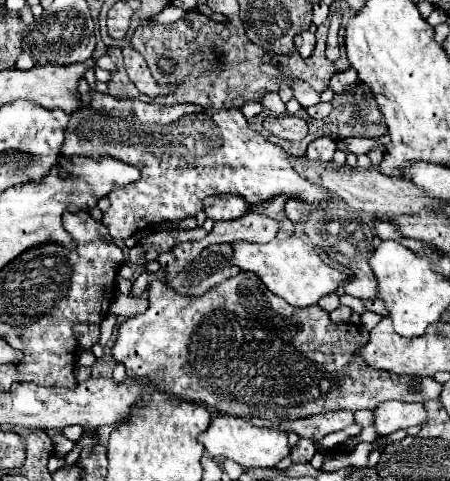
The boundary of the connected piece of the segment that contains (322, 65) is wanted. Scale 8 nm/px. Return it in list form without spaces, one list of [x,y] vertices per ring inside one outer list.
[[[325,21],[321,25],[321,35],[317,35],[317,45],[315,45],[315,51],[309,59],[302,59],[297,51],[291,54],[277,55],[277,59],[285,65],[285,69],[293,77],[307,81],[319,93],[325,91],[325,87],[327,87],[325,83],[331,79],[331,75],[335,71],[341,71],[341,69],[349,67],[349,61],[347,61],[345,53],[337,59],[337,63],[333,63],[325,57],[327,29],[329,29],[329,21]]]

